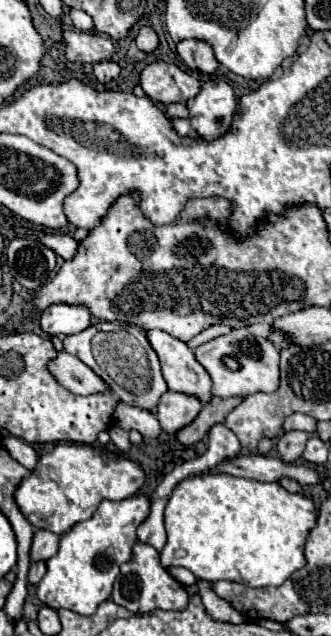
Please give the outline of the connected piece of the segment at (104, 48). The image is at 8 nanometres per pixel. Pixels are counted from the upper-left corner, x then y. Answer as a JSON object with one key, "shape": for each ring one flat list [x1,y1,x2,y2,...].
{"shape":[[64,32,64,44,66,44,66,58,78,60,78,62,102,62,110,60,114,54,112,40,108,36,96,34,96,32]]}

